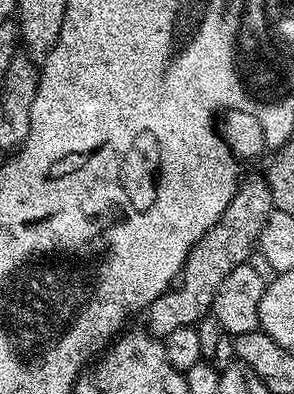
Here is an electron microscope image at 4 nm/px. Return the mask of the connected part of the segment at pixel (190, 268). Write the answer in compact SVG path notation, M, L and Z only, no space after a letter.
M245 178L241 182L230 205L226 205L226 213L222 213L222 217L214 221L212 228L193 245L188 254L188 259L184 262L186 281L182 289L165 291L148 307L146 327L153 336L163 337L174 333L174 329L195 327L211 312L218 285L226 281L226 277L235 267L243 267L251 260L248 258L257 250L260 234L273 209L267 178Z

